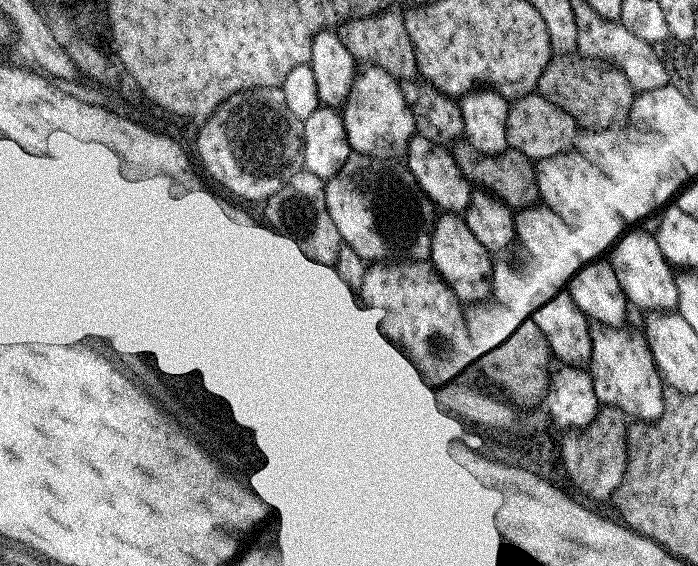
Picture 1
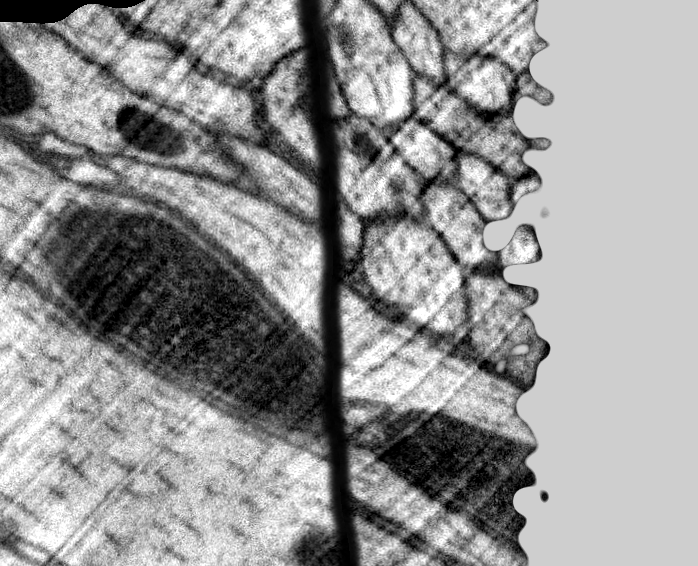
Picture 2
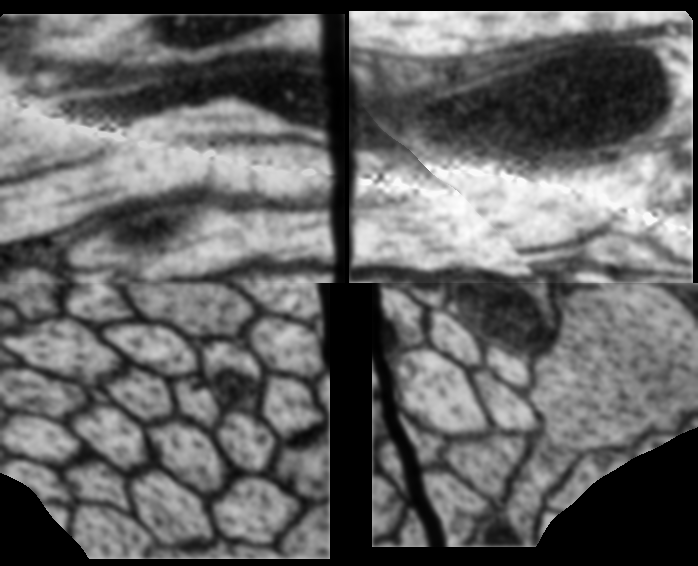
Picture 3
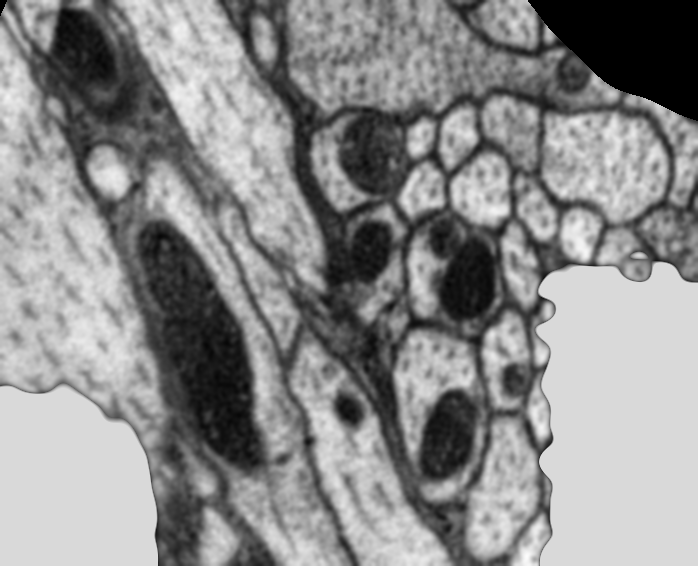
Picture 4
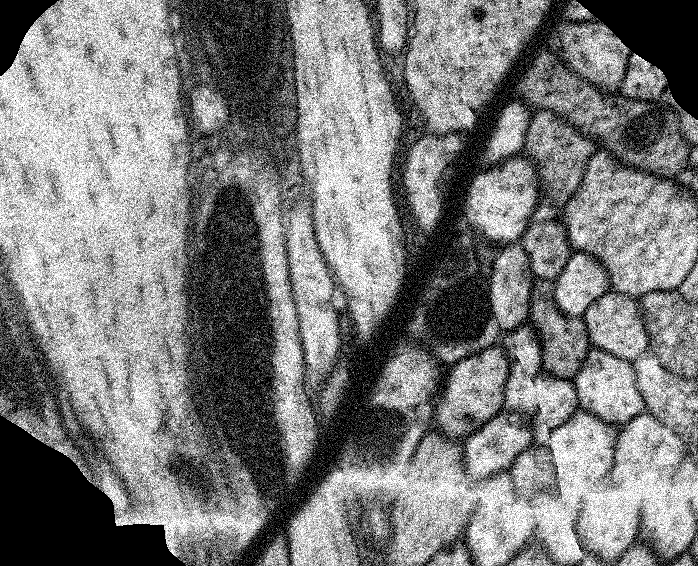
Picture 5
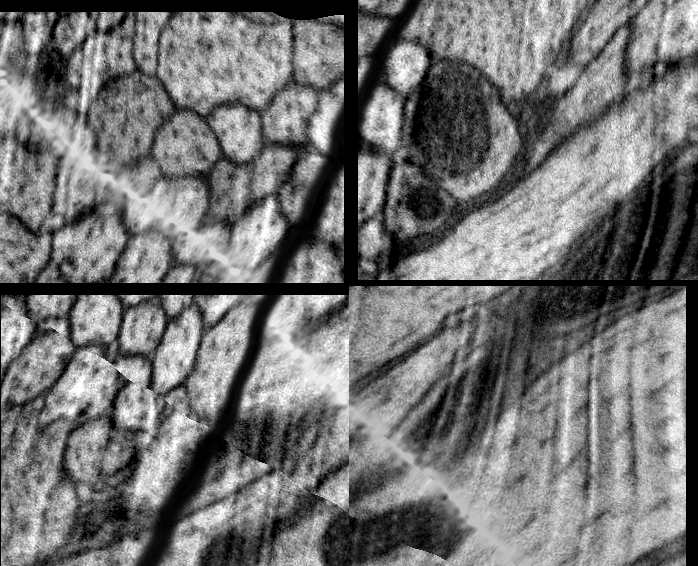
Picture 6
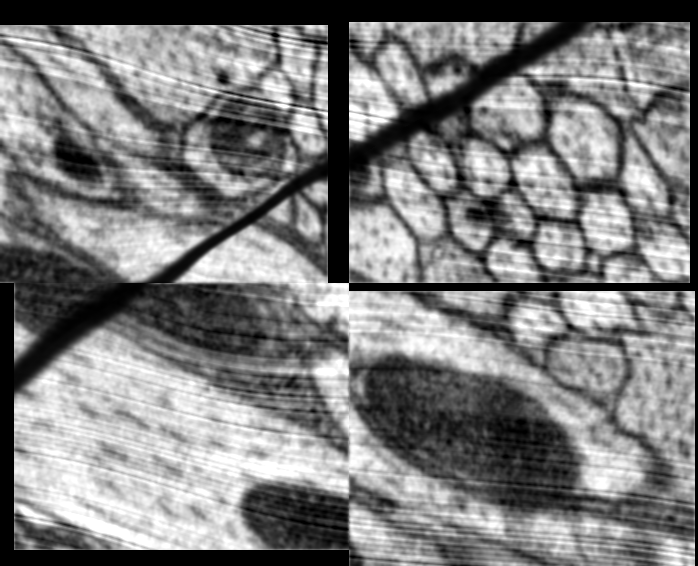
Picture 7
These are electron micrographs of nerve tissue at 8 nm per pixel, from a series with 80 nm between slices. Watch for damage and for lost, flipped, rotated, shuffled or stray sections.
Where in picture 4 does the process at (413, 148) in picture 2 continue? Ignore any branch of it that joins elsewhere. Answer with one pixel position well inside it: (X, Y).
(522, 273)

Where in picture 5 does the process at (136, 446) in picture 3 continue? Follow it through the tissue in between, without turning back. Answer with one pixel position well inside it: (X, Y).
(610, 527)

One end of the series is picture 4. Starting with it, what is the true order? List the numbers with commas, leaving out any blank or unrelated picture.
4, 5, 1, 3, 6, 7, 2

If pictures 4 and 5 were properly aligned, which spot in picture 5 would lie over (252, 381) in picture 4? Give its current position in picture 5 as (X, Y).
(263, 365)

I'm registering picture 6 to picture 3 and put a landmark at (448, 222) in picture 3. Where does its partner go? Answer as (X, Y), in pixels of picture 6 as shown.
(527, 252)

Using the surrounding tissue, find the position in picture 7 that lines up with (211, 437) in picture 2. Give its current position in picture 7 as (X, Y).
(159, 387)

